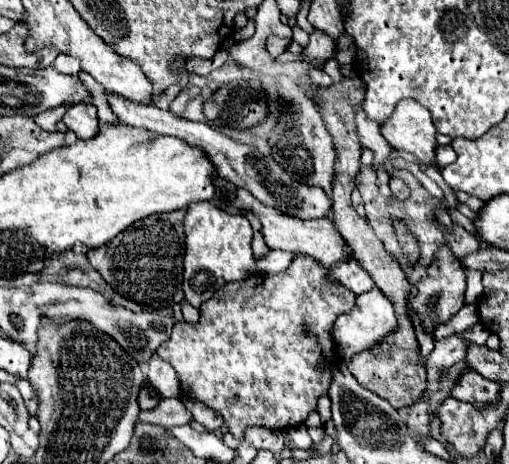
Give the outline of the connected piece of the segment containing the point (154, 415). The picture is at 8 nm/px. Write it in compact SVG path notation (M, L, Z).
M160 399L160 403L150 409L150 411L142 411L138 421L148 421L148 423L158 423L166 429L172 429L174 425L184 425L190 423L192 415L188 413L188 409L182 405L180 399Z

